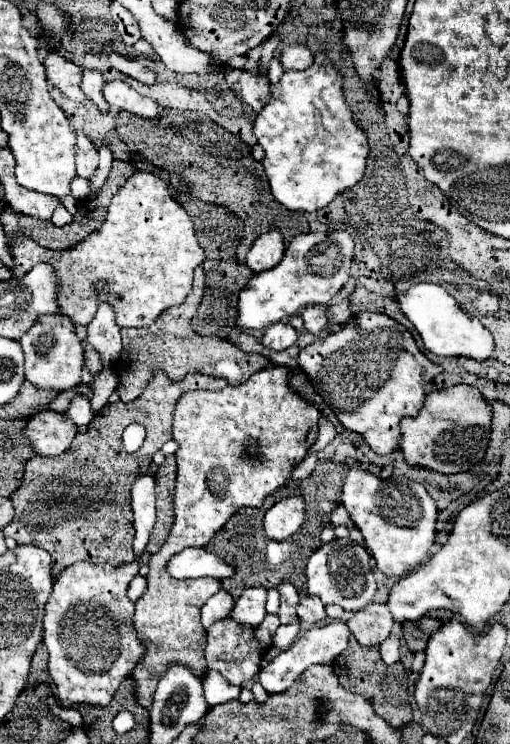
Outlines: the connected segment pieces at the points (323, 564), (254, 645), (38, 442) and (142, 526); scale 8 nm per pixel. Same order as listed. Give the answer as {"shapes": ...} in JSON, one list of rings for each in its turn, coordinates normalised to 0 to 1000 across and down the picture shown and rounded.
{"shapes":[[[[655,724],[616,741],[600,759],[600,778],[608,802],[631,805],[635,813],[667,813],[678,821],[702,821],[718,816],[737,797],[737,781],[725,765],[725,746],[710,733],[686,724]]],[[[451,829],[439,835],[420,837],[404,851],[404,891],[408,899],[431,902],[451,918],[478,921],[486,913],[494,913],[510,897],[514,888],[514,867],[494,856],[494,845],[467,843]]],[[[90,552],[86,558],[59,560],[47,577],[47,587],[55,587],[59,603],[82,614],[118,612],[141,595],[149,582],[153,574],[110,552]]],[[[278,638],[271,649],[259,655],[259,684],[263,684],[263,746],[275,749],[286,741],[286,730],[306,700],[306,679],[302,679],[302,641]]]]}

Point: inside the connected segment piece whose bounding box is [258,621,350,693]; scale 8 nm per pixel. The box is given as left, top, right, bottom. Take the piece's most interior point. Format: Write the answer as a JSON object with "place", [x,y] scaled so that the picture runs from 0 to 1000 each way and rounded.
{"place":[631,867]}

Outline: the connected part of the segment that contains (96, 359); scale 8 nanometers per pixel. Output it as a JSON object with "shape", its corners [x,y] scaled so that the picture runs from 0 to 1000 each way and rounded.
{"shape":[[[165,458],[165,483],[169,483],[169,493],[188,504],[196,496],[200,496],[200,488],[196,488],[196,477],[180,469],[180,464],[173,458]]]}

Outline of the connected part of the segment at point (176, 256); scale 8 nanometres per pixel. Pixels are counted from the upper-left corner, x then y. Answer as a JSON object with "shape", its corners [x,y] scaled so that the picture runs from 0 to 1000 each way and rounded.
{"shape":[[[267,230],[243,251],[220,265],[220,273],[212,278],[212,292],[204,302],[176,316],[169,316],[165,324],[149,327],[145,332],[129,337],[106,337],[78,332],[63,321],[51,321],[47,316],[31,313],[24,321],[24,345],[27,372],[43,372],[55,367],[71,353],[98,353],[110,359],[118,372],[118,397],[114,410],[118,418],[137,426],[149,437],[173,437],[176,429],[184,429],[192,407],[212,407],[224,413],[227,434],[231,440],[294,440],[294,434],[306,431],[306,426],[341,410],[357,410],[376,388],[380,362],[396,356],[400,351],[400,335],[392,332],[376,294],[369,284],[333,262],[329,246],[322,246],[314,238],[306,238],[294,230]]]}

